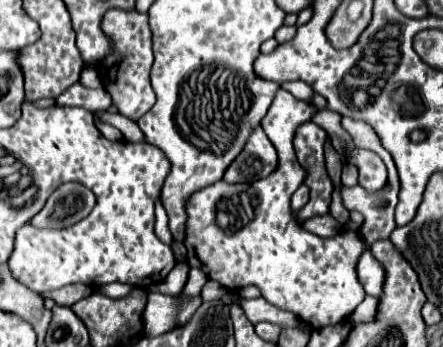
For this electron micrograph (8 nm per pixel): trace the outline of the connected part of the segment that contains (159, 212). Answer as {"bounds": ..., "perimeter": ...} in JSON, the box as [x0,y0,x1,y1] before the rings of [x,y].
{"bounds":[154,200,172,246],"perimeter":[[[158,200],[156,202],[156,222],[154,222],[154,232],[156,232],[156,236],[164,242],[164,244],[168,244],[168,246],[172,246],[172,236],[170,236],[170,230],[168,230],[168,218],[166,218],[166,210],[162,208],[162,202]]]}

